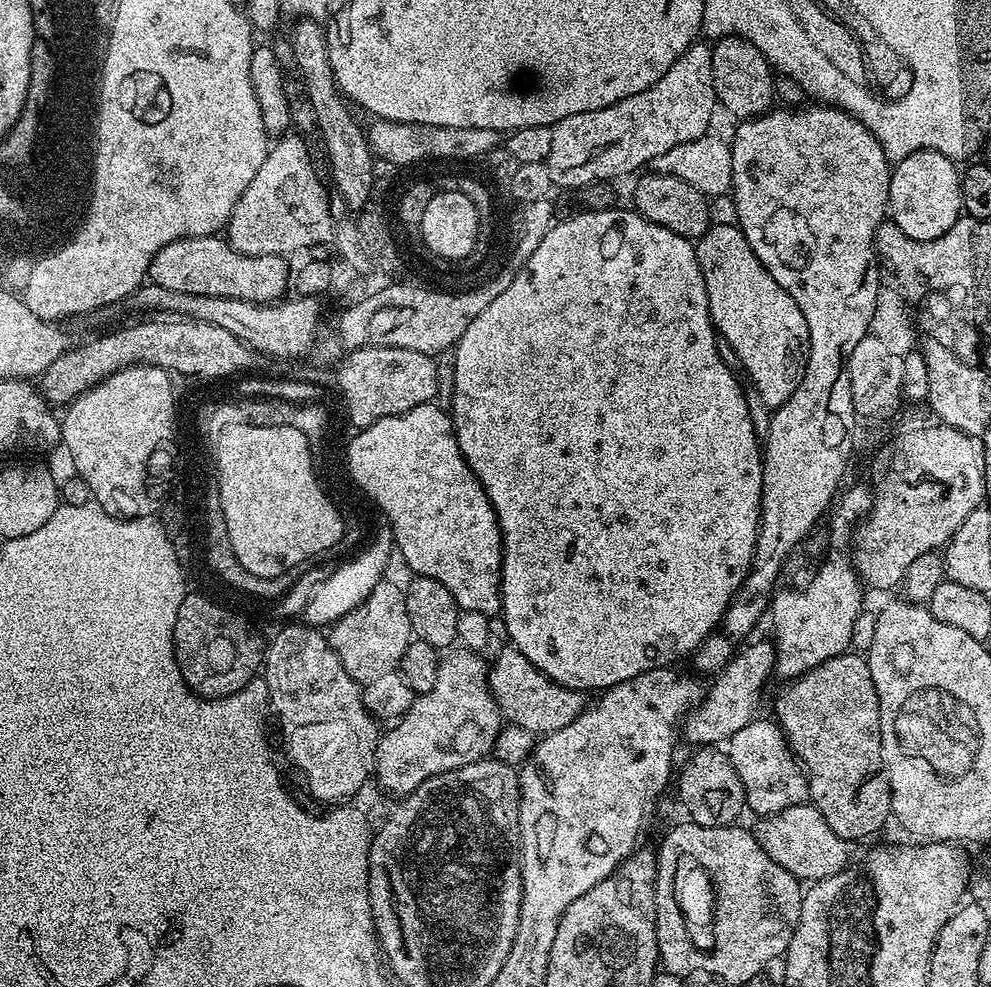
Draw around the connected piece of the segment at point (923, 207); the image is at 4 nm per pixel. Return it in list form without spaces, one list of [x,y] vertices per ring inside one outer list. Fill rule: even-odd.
[[[914,152],[895,161],[888,187],[888,206],[891,223],[915,240],[942,238],[950,226],[960,219],[964,203],[960,197],[961,173],[948,156],[937,152]]]

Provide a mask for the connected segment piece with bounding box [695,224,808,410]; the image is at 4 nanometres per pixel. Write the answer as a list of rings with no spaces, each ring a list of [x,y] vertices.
[[[736,224],[730,226],[711,225],[706,234],[695,241],[698,266],[706,282],[708,309],[712,315],[712,327],[716,329],[719,339],[732,347],[734,355],[740,359],[742,367],[748,371],[751,387],[756,388],[762,402],[769,410],[780,408],[798,390],[798,382],[804,377],[804,367],[808,365],[808,327],[798,302],[774,282],[774,278],[762,266],[754,254],[750,242],[746,242],[744,233]]]

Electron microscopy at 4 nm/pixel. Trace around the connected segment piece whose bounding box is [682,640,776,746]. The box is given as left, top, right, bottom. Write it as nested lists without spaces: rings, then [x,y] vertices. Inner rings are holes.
[[[760,640],[757,644],[745,643],[744,649],[737,651],[728,665],[715,677],[716,680],[705,691],[702,703],[683,721],[682,736],[692,746],[720,746],[729,736],[738,734],[742,726],[746,726],[757,715],[756,707],[760,704],[760,691],[773,675],[776,667],[775,643]],[[689,719],[689,720],[688,720]],[[688,720],[688,721],[687,721]]]

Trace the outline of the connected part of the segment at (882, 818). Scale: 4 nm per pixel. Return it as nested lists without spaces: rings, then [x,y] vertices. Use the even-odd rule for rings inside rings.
[[[849,650],[843,652],[840,656],[830,658],[822,662],[814,670],[810,670],[804,676],[798,676],[787,685],[788,688],[776,700],[775,723],[778,725],[783,737],[788,742],[789,749],[794,750],[795,755],[802,761],[806,769],[808,778],[808,800],[826,818],[826,826],[838,834],[838,838],[855,842],[863,836],[872,836],[887,820],[892,816],[892,791],[888,785],[887,779],[882,771],[882,761],[880,759],[880,707],[878,706],[878,690],[874,690],[874,678],[870,678],[870,666],[863,655],[855,656],[855,651]]]

